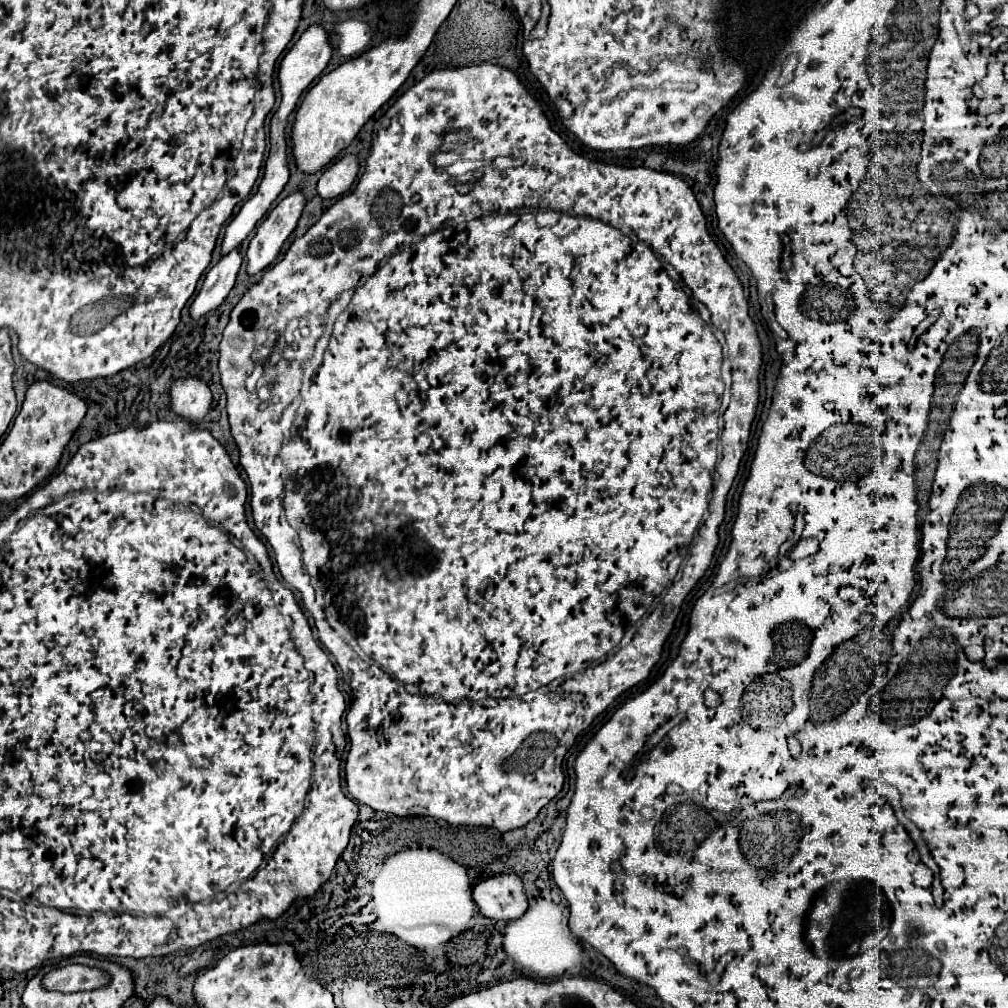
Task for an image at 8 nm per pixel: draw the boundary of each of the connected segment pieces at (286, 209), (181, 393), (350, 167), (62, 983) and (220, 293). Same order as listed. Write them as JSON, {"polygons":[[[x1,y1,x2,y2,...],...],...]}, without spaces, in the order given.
{"polygons":[[[300,191,282,199,262,221,246,249,246,273,256,275,270,267,278,257,284,241,296,229,300,213,304,209,304,195]],[[182,379,172,385,172,411,186,419,202,419,212,407,210,389,198,379]],[[346,155,340,161,336,161,334,165,330,165,320,181,318,181,318,195,322,199,336,199,340,195,344,195,354,179,358,175,358,161,354,155]],[[68,965,68,967,62,967,62,969,50,971,44,977,44,987,50,989,50,991,62,991,62,993,88,991,88,989,92,989,92,971,98,971,98,969,90,969,90,967,84,967,84,965]],[[234,249,234,251,230,251,230,255,224,255,208,271,200,293,196,295,196,299,190,305,190,317,192,319,204,317,224,303,224,299,228,297,228,293,232,291,232,287,236,283,236,275,238,275,240,265,242,265,240,249]]]}

